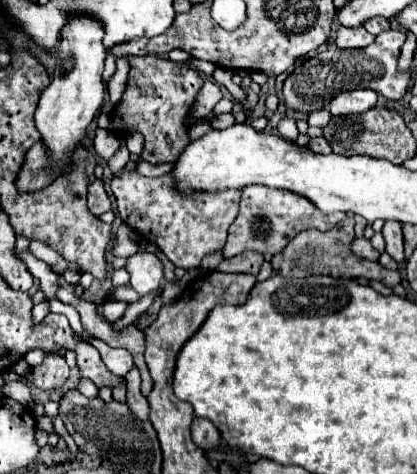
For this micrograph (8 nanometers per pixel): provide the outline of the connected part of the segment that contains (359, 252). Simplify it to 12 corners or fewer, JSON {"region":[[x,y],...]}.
{"region":[[354,238],[352,250],[364,260],[376,262],[380,254],[370,240]]}

